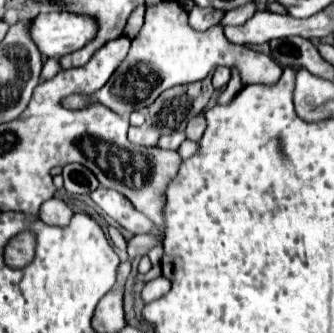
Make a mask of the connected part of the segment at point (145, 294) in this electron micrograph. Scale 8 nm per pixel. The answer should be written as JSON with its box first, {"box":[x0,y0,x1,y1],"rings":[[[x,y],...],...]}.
{"box":[142,276,170,304],"rings":[[[158,276],[158,278],[150,280],[150,282],[146,282],[146,286],[142,290],[142,300],[148,304],[152,300],[162,298],[168,290],[170,290],[170,280],[164,278],[164,276]]]}

